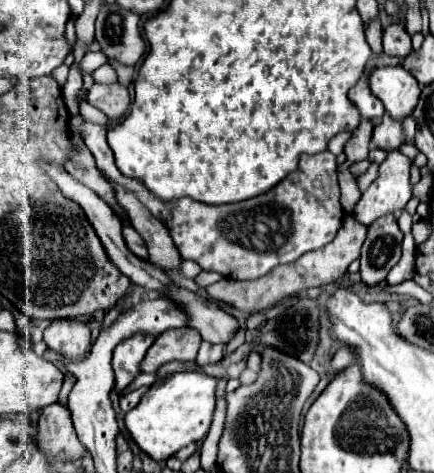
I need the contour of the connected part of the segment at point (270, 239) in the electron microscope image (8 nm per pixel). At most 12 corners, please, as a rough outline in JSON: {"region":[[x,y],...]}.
{"region":[[83,123],[101,175],[173,229],[183,259],[229,279],[331,243],[343,223],[337,161],[303,155],[263,195],[161,201],[117,171]]}

